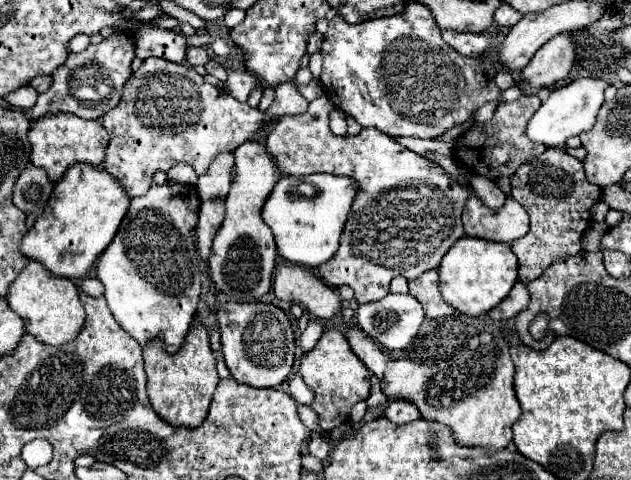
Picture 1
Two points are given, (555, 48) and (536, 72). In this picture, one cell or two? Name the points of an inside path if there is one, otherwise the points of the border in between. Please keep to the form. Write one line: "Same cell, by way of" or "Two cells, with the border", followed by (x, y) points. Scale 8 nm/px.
Same cell, by way of (545, 62)

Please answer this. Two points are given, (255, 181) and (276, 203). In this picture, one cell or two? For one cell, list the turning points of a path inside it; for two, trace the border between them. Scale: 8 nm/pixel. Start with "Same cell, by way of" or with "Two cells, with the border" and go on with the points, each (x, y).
Two cells, with the border (278, 257), (273, 231), (263, 220), (262, 211), (267, 198), (271, 196), (272, 189), (281, 178), (284, 178), (284, 175)

